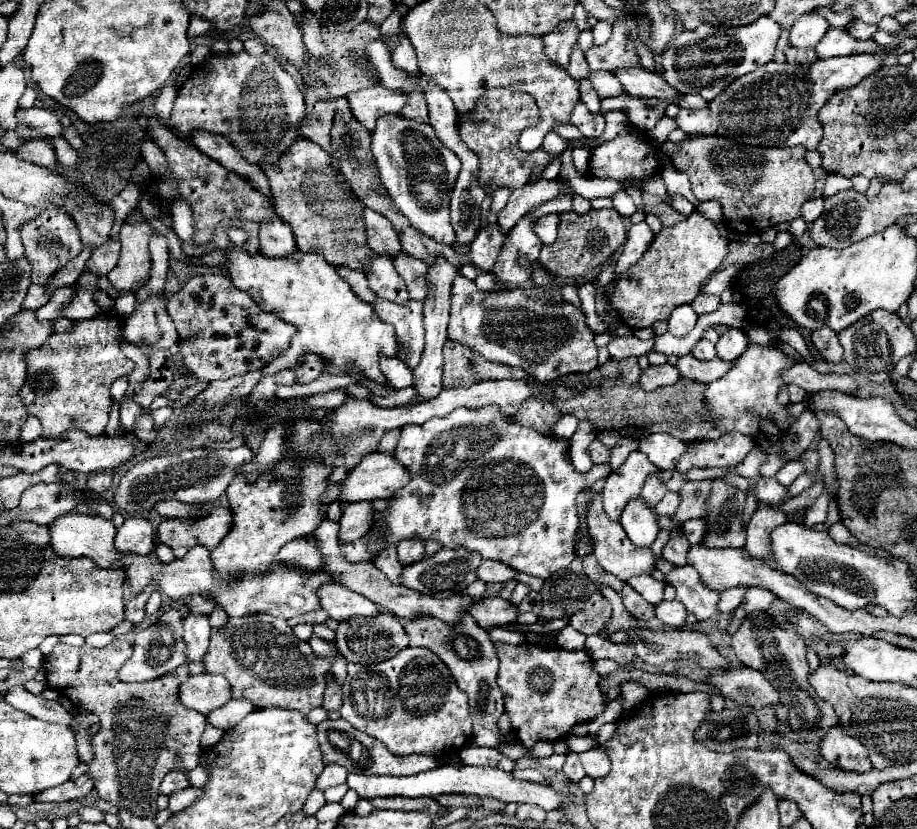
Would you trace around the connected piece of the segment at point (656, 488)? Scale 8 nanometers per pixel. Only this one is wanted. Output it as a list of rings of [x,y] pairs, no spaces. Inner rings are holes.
[[[656,469],[654,471],[654,475],[648,475],[648,479],[646,479],[646,483],[644,483],[644,487],[642,487],[642,499],[646,499],[646,503],[648,505],[656,505],[666,493],[668,493],[668,487],[666,487],[666,483],[662,481],[662,469]]]

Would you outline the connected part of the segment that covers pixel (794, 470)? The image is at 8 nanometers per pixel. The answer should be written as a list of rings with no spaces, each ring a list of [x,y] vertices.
[[[796,459],[796,461],[786,463],[786,465],[776,473],[776,479],[778,479],[778,483],[782,483],[782,485],[788,487],[796,477],[800,477],[800,475],[804,475],[804,473],[806,473],[804,461],[802,461],[802,459]]]

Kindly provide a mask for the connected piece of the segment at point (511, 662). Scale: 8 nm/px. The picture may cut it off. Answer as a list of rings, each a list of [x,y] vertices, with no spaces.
[[[496,643],[500,659],[498,687],[504,693],[504,707],[512,729],[524,747],[532,747],[538,739],[558,741],[572,725],[596,719],[606,711],[608,699],[600,691],[600,675],[592,667],[586,651],[568,651],[542,645],[508,645]]]

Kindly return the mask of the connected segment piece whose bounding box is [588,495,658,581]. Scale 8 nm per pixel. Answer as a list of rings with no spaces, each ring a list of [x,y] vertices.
[[[600,495],[594,499],[594,503],[588,509],[588,531],[594,541],[594,555],[604,571],[616,575],[622,581],[628,581],[638,575],[652,575],[656,571],[658,559],[654,557],[654,551],[646,549],[646,547],[636,547],[634,543],[630,543],[630,539],[626,537],[626,533],[618,521],[606,519]]]

